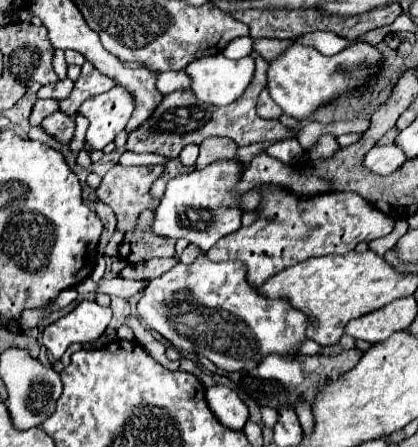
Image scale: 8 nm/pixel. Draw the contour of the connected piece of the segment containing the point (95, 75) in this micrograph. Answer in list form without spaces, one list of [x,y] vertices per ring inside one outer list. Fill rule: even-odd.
[[[86,61],[86,63],[82,65],[82,75],[80,75],[80,79],[76,81],[74,91],[72,91],[64,101],[60,101],[60,109],[62,109],[64,113],[68,113],[68,115],[74,115],[74,113],[78,111],[78,107],[80,107],[86,99],[90,99],[90,97],[94,97],[94,95],[100,95],[100,93],[104,93],[104,91],[110,91],[114,85],[116,85],[114,79],[106,79],[106,75],[100,75],[100,71],[96,71],[96,69],[92,67],[92,63]]]

